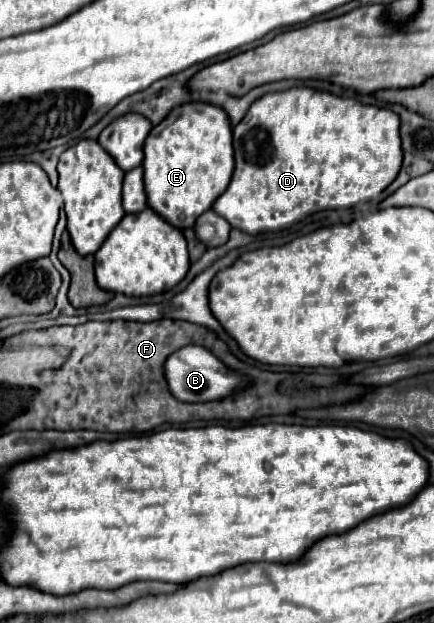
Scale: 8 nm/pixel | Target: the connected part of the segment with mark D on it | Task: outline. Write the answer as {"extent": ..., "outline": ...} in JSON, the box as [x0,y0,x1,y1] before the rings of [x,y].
{"extent":[211,87,403,235],"outline":[[[307,87],[267,93],[253,101],[247,115],[233,129],[233,147],[233,179],[211,209],[231,227],[249,235],[287,229],[317,211],[343,209],[371,201],[397,177],[403,159],[399,119],[393,111],[361,105],[353,99],[341,99]]]}

